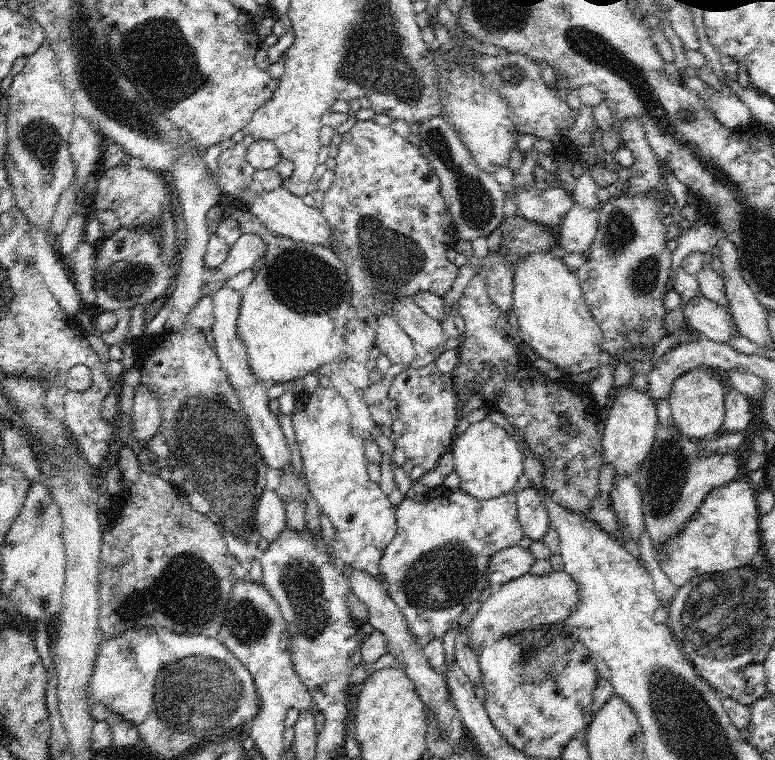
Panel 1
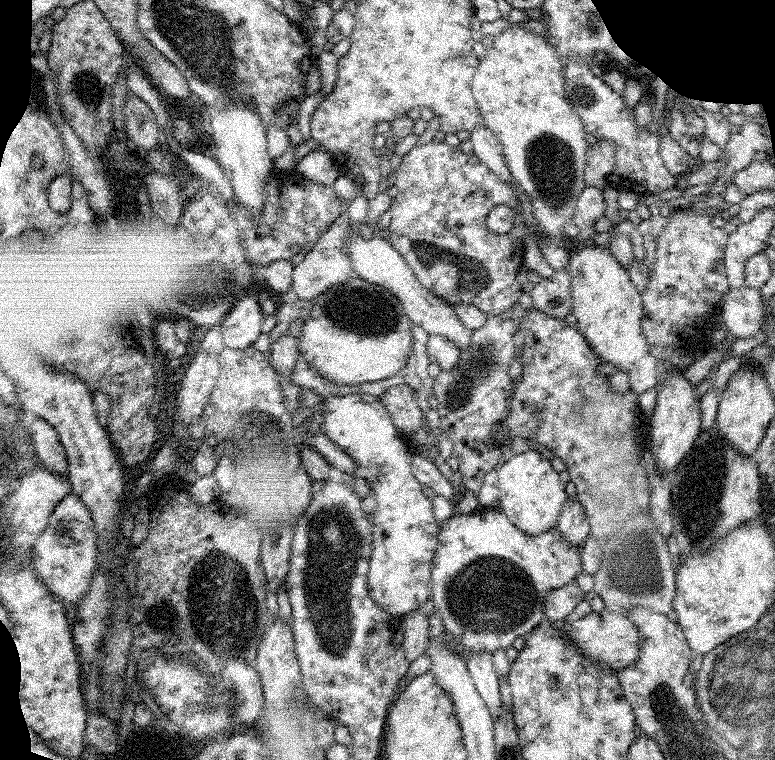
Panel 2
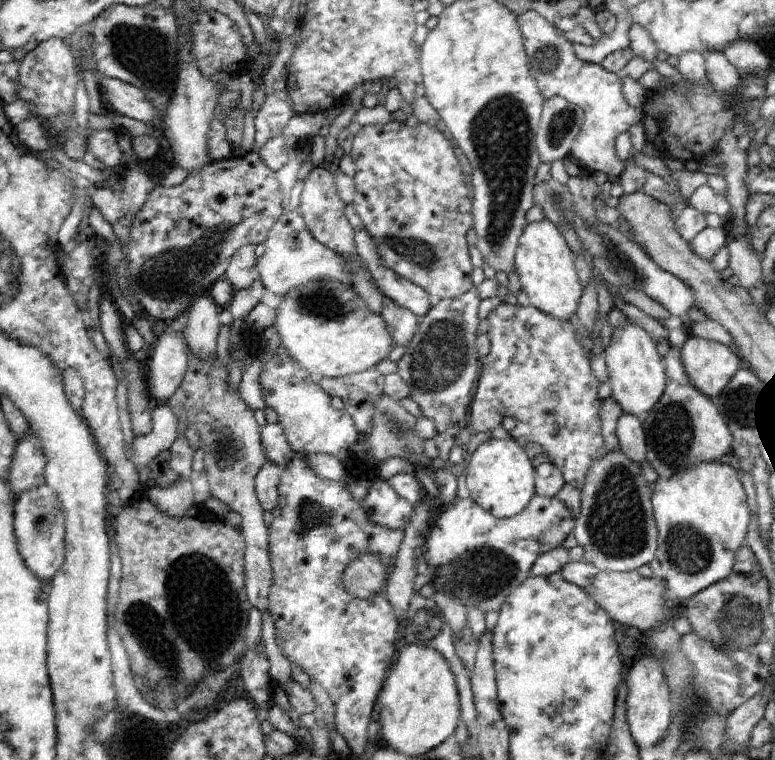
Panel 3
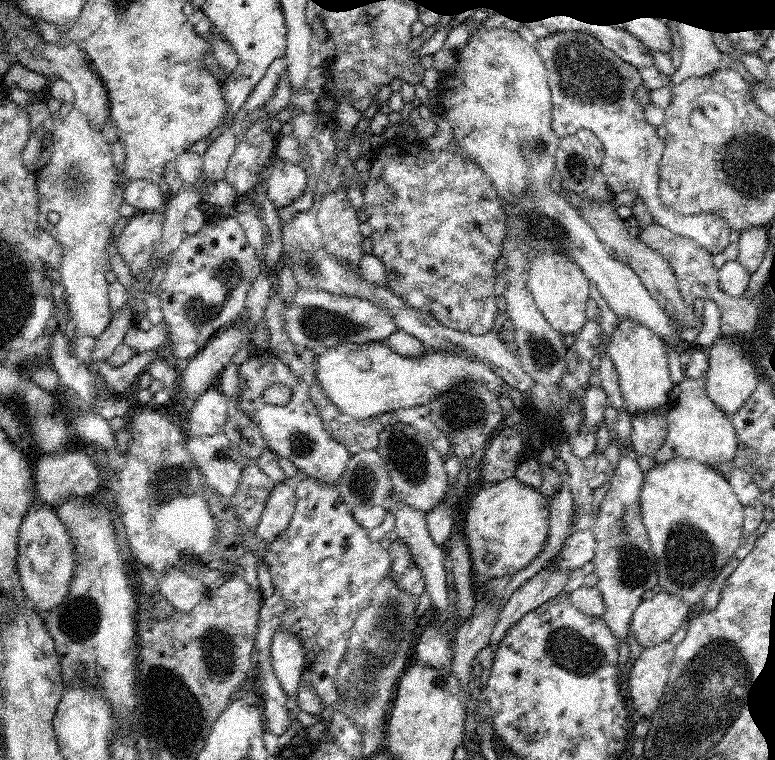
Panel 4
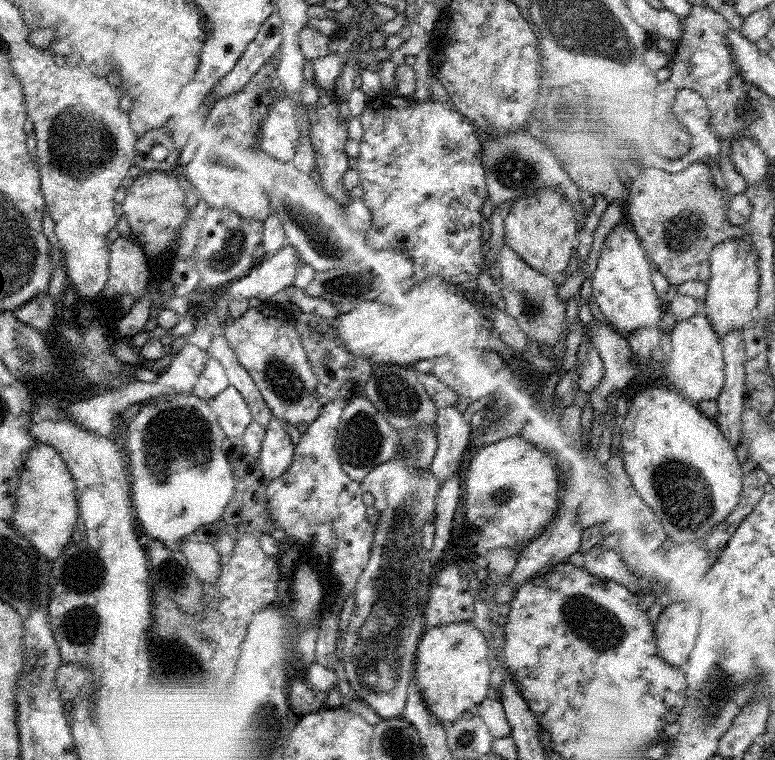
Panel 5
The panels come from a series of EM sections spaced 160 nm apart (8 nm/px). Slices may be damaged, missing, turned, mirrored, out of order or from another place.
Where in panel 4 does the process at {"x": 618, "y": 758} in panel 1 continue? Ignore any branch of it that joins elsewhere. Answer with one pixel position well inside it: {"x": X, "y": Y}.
{"x": 650, "y": 677}

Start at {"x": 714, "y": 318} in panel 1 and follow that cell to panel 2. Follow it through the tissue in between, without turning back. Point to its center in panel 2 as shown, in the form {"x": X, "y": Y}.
{"x": 743, "y": 310}

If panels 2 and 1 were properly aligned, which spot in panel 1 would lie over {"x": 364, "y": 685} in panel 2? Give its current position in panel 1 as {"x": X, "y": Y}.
{"x": 341, "y": 662}

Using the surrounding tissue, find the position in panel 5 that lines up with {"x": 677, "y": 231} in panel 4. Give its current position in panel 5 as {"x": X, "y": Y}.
{"x": 669, "y": 172}

